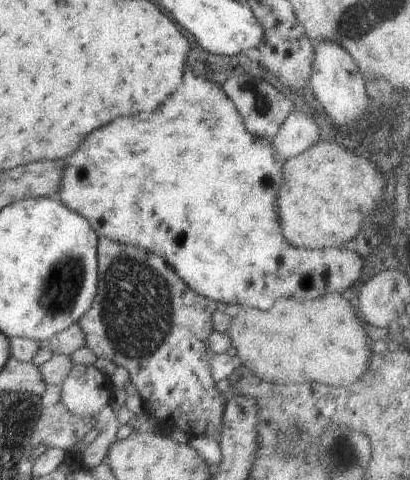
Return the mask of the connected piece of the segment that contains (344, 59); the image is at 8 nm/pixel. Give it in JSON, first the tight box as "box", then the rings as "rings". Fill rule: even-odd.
{"box":[310,41,371,126],"rings":[[[316,41],[313,42],[313,46],[314,62],[310,76],[312,96],[318,100],[332,122],[340,126],[353,126],[371,105],[366,82],[356,64],[352,62],[352,58],[344,52],[344,48],[329,41]]]}

